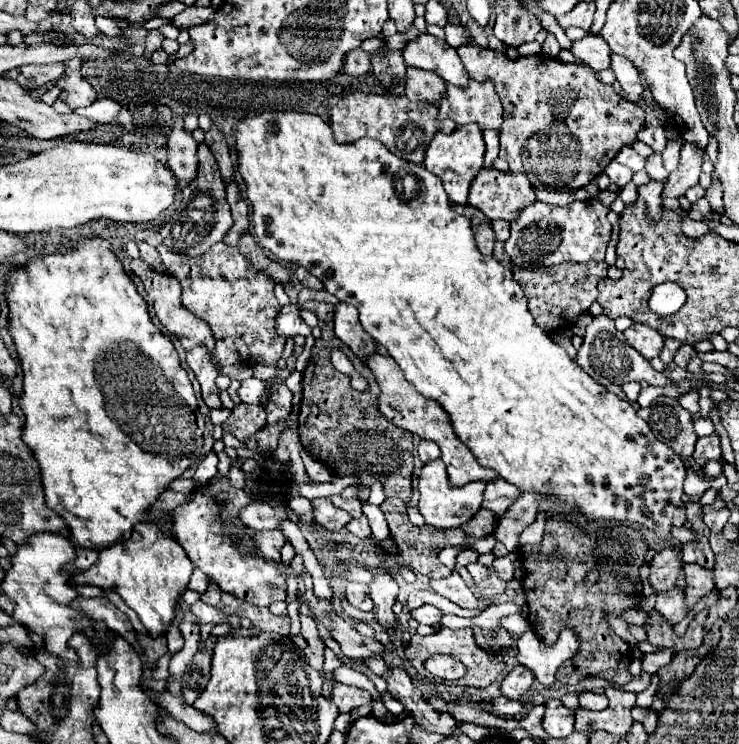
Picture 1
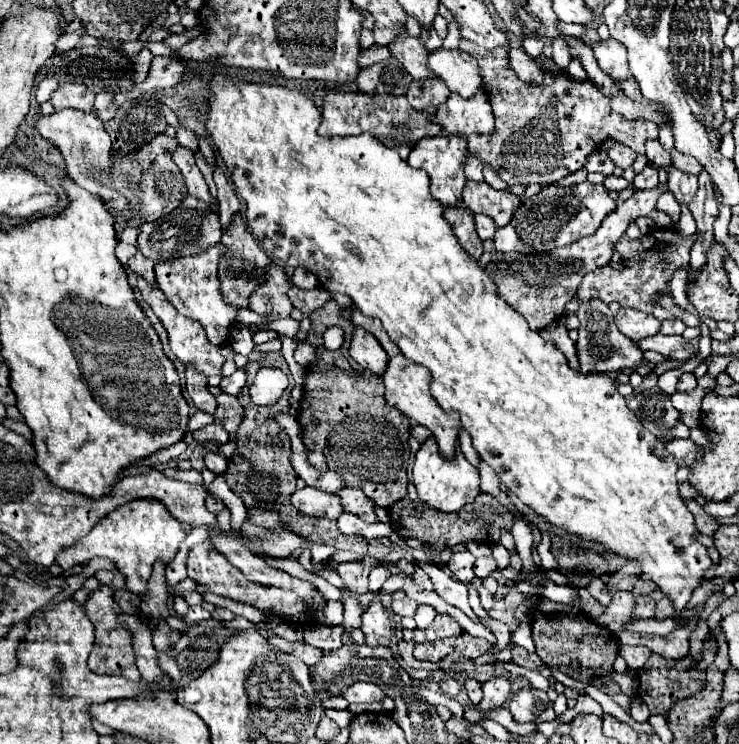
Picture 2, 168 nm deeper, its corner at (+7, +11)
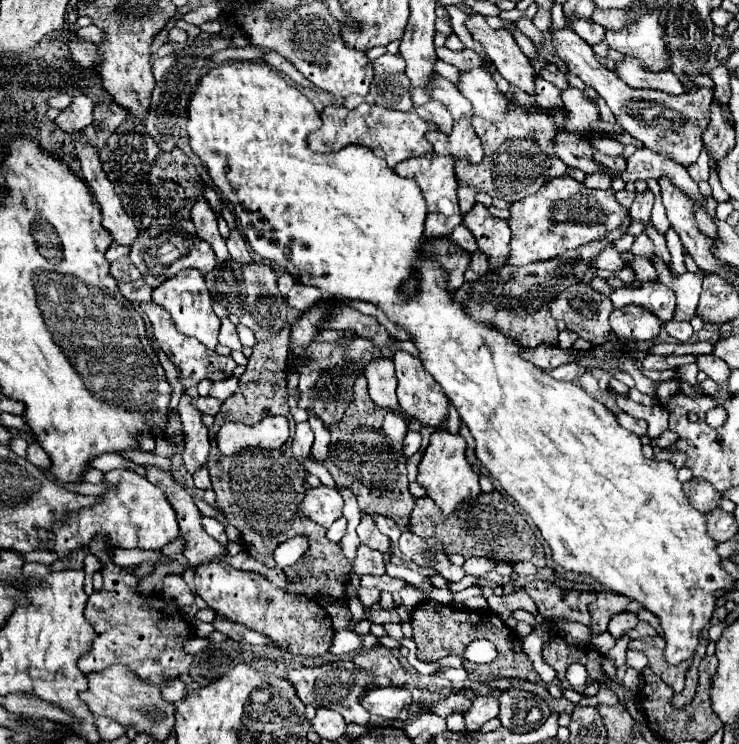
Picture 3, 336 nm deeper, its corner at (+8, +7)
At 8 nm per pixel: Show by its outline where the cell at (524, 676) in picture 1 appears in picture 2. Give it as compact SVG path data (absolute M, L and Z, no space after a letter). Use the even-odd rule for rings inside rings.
M493 676L483 684L483 700L479 702L481 712L503 706L511 698L511 682L505 676Z

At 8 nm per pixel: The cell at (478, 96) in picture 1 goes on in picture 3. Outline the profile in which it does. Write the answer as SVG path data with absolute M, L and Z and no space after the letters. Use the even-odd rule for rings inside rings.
M464 116L454 122L452 132L442 132L442 130L430 130L426 132L428 142L434 146L436 154L442 156L466 156L472 162L482 160L482 140L472 128L472 116Z

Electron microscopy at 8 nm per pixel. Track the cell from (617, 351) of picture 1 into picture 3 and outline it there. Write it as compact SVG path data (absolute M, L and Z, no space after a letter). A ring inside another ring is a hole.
M572 284L564 296L552 302L552 316L566 322L566 326L580 338L590 340L594 346L604 344L612 332L608 316L614 310L608 296L592 292L588 284Z

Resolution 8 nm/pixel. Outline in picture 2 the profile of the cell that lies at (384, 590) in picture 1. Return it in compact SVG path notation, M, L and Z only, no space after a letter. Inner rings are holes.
M375 594L373 602L365 608L363 612L363 634L365 634L365 644L367 646L389 646L391 638L393 638L393 630L391 630L391 620L387 610L381 606L379 594Z

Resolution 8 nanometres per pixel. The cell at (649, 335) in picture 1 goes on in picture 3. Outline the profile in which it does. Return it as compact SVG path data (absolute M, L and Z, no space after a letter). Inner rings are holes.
M640 308L614 310L610 314L610 326L624 342L648 342L660 334L660 320Z

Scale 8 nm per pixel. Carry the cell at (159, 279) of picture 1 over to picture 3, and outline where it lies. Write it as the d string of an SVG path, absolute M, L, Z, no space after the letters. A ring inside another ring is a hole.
M143 303L140 308L144 315L149 319L152 326L154 326L154 336L156 340L160 342L160 348L166 352L166 356L170 358L172 364L176 364L180 376L178 376L178 382L184 386L184 388L190 388L190 386L196 386L200 380L204 378L210 378L210 380L226 380L232 376L234 368L236 368L236 362L230 358L230 356L220 356L216 354L214 350L210 348L204 348L196 338L188 338L184 336L182 332L178 332L178 328L174 326L170 314L162 307L150 303Z

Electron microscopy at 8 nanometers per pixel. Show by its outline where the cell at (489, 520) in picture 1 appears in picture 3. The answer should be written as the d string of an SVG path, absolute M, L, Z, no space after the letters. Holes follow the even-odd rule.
M498 490L490 494L480 494L474 500L466 500L452 516L444 516L430 498L418 498L410 516L410 532L414 532L420 538L440 540L446 554L456 552L456 554L462 554L464 558L484 556L484 558L502 560L502 562L528 560L538 568L544 566L544 550L530 522Z

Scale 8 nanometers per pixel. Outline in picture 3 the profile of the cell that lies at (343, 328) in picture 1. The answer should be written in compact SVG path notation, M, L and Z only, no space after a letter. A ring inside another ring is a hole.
M374 358L366 364L364 374L368 378L368 390L370 398L376 404L392 406L392 410L400 410L396 402L396 372L394 362L388 358Z

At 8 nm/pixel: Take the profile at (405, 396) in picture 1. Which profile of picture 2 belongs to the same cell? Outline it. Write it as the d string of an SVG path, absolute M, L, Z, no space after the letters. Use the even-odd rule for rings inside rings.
M397 354L387 364L387 372L383 376L383 384L385 384L385 390L387 390L385 392L387 404L397 408L399 412L403 412L411 420L415 420L417 424L429 428L433 438L439 444L441 454L445 458L453 458L455 442L457 442L457 436L459 436L461 422L457 420L457 412L445 412L437 404L437 400L431 396L431 392L429 392L429 372L425 372L425 368L421 368L419 364L413 364L411 360L405 360L405 356Z

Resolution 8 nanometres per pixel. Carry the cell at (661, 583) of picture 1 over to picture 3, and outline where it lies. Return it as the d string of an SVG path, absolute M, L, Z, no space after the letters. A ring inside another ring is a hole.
M598 592L596 600L588 606L590 616L592 616L592 634L600 634L608 628L608 622L614 614L624 612L628 608L632 600L628 600L626 596L620 596L616 592Z

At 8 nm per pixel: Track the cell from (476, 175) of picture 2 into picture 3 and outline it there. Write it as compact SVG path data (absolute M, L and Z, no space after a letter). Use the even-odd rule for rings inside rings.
M462 184L458 188L458 202L460 202L460 212L462 214L466 214L474 206L476 194L478 194L478 190L474 186L470 186L470 184Z

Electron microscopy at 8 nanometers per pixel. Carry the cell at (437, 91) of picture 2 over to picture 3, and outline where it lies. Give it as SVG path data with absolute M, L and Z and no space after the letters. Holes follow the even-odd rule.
M428 100L420 108L416 108L416 114L420 118L424 118L426 122L434 122L442 132L450 132L452 130L454 120L452 120L448 108L444 108L444 104L440 104L438 100Z

